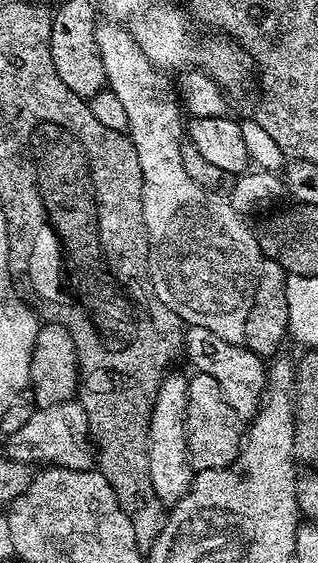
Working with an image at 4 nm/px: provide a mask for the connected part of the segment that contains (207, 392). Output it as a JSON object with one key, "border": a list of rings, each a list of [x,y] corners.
{"border":[[[194,372],[186,381],[188,414],[186,415],[186,445],[190,467],[195,473],[226,468],[238,456],[244,439],[244,421],[224,402],[224,394],[216,378]]]}

